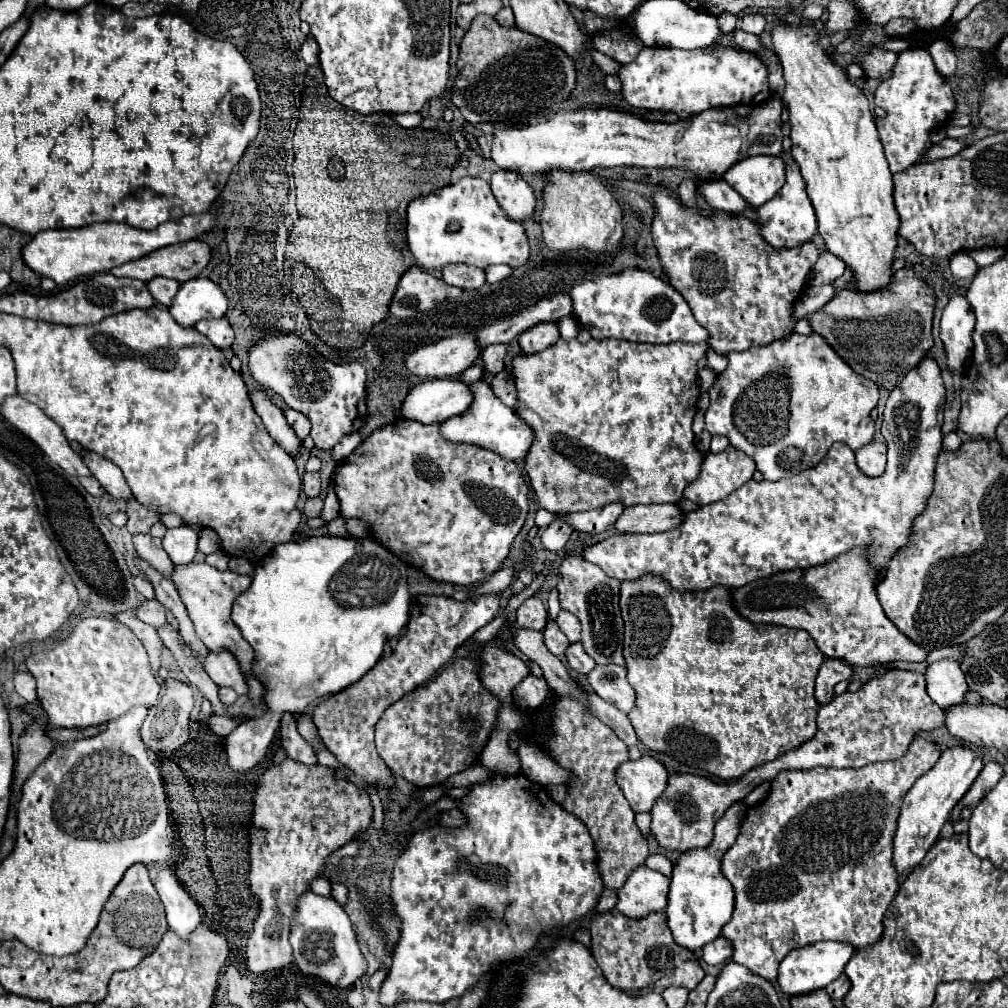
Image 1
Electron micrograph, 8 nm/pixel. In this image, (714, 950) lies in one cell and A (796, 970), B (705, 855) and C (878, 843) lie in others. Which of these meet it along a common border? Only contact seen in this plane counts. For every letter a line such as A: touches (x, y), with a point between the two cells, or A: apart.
A: apart
B: touches (710, 941)
C: touches (730, 943)

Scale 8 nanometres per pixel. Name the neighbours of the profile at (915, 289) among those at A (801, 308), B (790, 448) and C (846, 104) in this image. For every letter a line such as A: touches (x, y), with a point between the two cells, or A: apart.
A: touches (822, 306)
B: touches (844, 360)
C: touches (875, 290)

